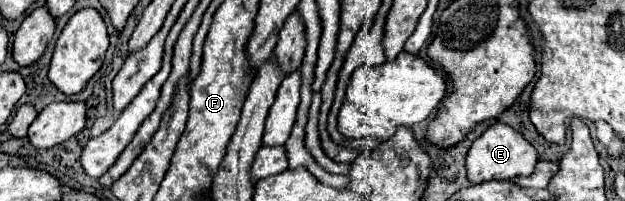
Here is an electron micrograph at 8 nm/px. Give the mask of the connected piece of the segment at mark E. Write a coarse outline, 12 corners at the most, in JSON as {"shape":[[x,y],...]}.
{"shape":[[493,124],[467,152],[471,184],[529,176],[535,148]]}

